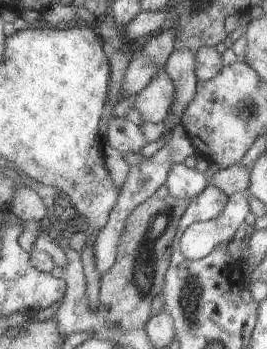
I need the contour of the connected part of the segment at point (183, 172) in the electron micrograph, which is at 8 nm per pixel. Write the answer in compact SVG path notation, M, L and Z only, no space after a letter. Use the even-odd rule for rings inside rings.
M184 164L169 167L165 184L168 193L176 199L190 199L197 196L207 185L207 174L187 168Z

